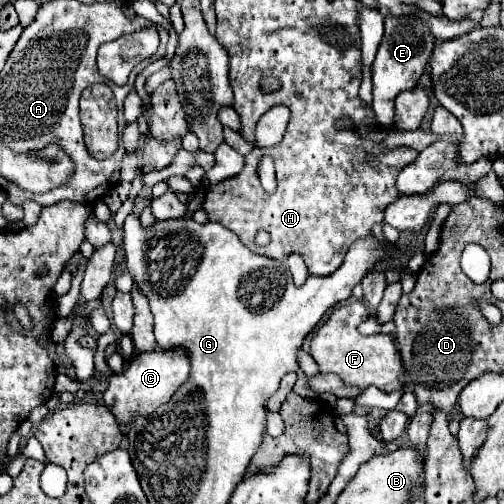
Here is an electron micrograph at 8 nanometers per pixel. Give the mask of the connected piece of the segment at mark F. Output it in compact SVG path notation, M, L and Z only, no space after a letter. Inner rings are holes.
M348 301L338 305L328 321L312 337L312 357L318 363L320 373L336 373L346 385L356 385L362 389L374 385L382 391L402 391L404 365L396 347L396 339L392 333L376 333L370 337L360 335L358 325L368 317L370 311L362 301Z

